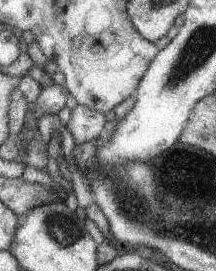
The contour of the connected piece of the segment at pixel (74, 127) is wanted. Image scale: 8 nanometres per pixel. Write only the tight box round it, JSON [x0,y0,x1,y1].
[66,105,107,145]

